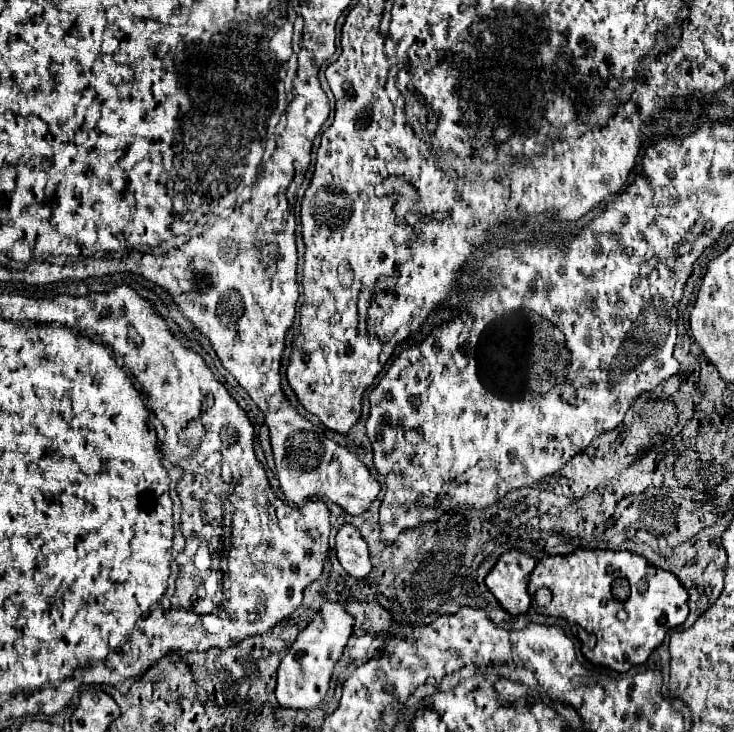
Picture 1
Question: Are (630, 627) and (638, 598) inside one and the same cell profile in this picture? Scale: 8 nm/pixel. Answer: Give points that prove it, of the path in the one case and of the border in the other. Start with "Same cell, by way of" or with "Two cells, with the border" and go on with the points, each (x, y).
Same cell, by way of (633, 610)

